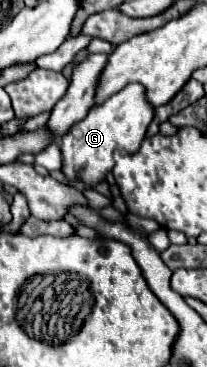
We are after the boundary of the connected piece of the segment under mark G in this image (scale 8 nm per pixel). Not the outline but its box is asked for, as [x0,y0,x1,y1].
[61,84,155,184]

